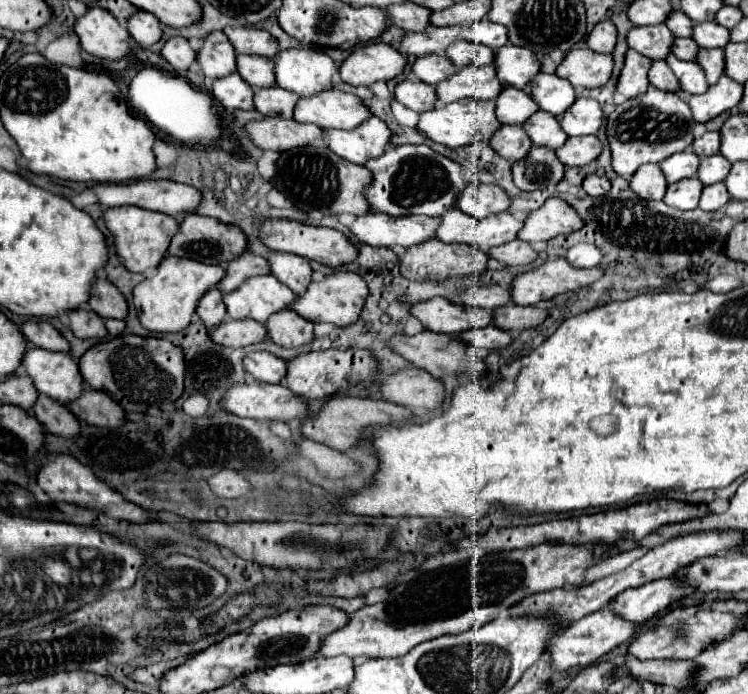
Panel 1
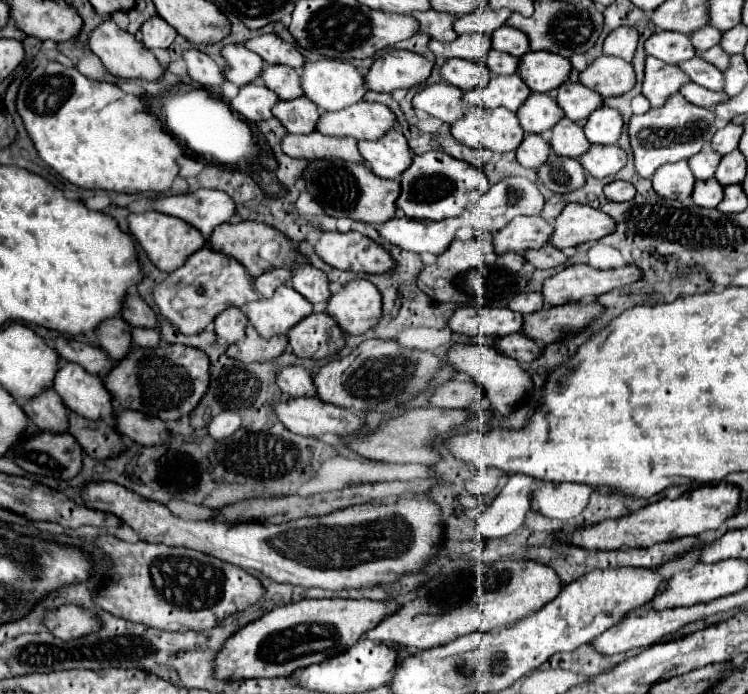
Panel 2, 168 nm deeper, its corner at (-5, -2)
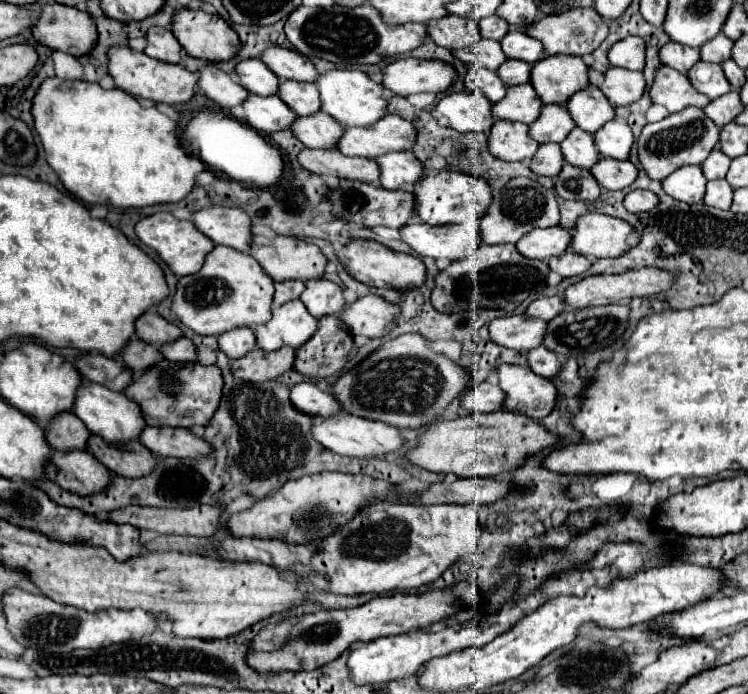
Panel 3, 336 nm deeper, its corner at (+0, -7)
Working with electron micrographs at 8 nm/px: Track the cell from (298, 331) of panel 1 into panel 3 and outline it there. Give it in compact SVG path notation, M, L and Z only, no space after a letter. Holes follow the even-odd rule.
M323 316L313 338L295 352L295 370L305 376L327 378L345 366L351 350L353 338L343 322L337 316Z

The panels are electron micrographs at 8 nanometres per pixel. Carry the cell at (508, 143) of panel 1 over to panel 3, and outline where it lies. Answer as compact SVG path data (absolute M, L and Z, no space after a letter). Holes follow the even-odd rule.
M539 144L533 160L531 160L531 170L537 176L549 176L555 178L563 166L563 156L559 144Z

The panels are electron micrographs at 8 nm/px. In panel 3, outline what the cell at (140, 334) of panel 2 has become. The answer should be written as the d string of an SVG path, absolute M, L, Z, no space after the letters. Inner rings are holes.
M177 338L177 340L169 342L169 344L159 346L159 350L161 350L163 358L173 360L173 362L187 364L187 362L195 362L197 360L195 346L193 346L193 342L189 338Z

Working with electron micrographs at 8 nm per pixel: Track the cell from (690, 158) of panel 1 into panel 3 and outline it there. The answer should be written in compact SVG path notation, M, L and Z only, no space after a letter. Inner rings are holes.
M715 148L707 156L707 160L701 164L701 168L703 168L703 174L705 174L707 180L717 180L717 178L725 178L725 174L729 170L729 164L731 164L731 158Z

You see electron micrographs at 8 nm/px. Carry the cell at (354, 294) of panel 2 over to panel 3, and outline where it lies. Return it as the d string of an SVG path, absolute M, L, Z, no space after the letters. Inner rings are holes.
M367 294L353 304L347 304L339 318L349 328L351 336L365 336L365 338L379 338L385 336L399 314L399 306L387 304L381 296Z

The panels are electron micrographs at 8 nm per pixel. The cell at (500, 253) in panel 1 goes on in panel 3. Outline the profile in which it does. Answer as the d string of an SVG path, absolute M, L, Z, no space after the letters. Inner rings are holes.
M563 252L561 256L555 256L555 258L549 258L549 270L551 272L557 272L557 274L561 274L561 276L565 276L565 278L569 278L569 276L579 276L579 274L583 274L583 272L587 272L589 270L589 260L585 258L585 256L581 256L581 254L575 254L575 252Z

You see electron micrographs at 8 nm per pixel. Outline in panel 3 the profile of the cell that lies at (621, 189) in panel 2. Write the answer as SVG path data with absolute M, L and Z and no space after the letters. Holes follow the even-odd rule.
M631 190L623 198L623 206L629 212L645 212L657 206L657 196L649 190Z

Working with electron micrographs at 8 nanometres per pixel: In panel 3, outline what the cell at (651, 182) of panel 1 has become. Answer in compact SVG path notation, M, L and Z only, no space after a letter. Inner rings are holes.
M685 166L677 172L669 174L661 186L665 188L665 194L669 194L675 200L697 204L703 200L705 194L705 176L701 172L701 166Z

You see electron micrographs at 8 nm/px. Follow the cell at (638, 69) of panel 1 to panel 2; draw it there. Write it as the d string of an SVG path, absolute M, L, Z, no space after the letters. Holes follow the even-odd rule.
M646 57L646 75L642 83L642 95L652 103L652 107L662 107L666 99L680 91L690 77L678 67L668 65L656 57Z

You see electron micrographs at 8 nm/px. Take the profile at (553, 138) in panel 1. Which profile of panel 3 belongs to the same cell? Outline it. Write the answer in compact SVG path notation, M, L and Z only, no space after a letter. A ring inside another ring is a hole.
M577 126L573 128L573 132L569 132L569 136L559 146L565 156L565 162L577 168L591 168L599 160L599 152L597 148L593 148L593 136Z

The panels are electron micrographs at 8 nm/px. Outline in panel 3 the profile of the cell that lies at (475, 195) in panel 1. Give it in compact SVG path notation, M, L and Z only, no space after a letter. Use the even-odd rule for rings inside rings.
M513 178L499 192L493 194L493 202L487 214L481 218L483 244L505 244L517 242L525 232L533 228L549 228L559 222L559 206L555 194L545 190L539 182L531 178Z

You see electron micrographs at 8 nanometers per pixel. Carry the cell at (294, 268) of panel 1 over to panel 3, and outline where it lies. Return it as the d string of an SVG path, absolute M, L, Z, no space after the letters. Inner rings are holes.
M325 278L307 280L305 282L305 292L299 298L307 306L309 314L315 316L315 318L329 316L329 314L339 314L345 306L341 286L325 280Z

